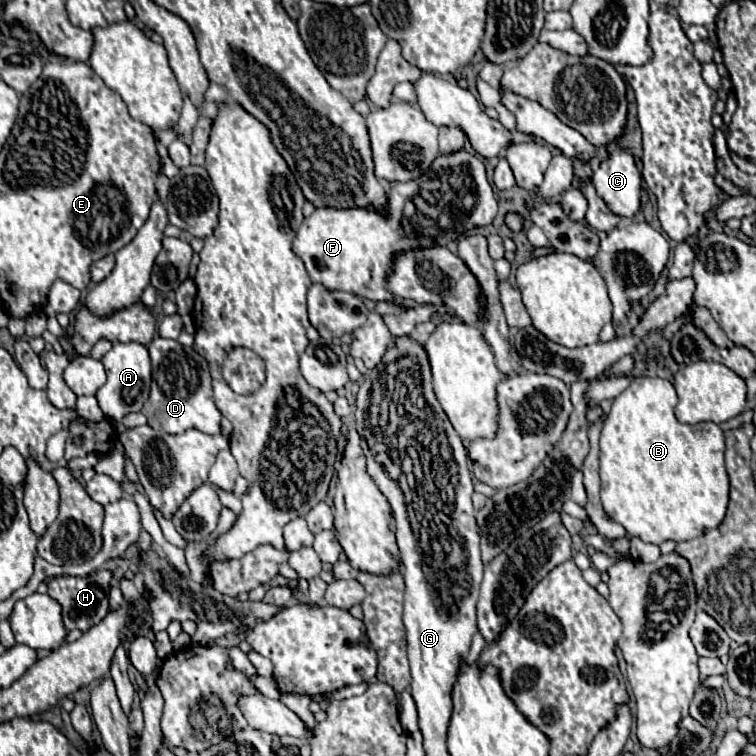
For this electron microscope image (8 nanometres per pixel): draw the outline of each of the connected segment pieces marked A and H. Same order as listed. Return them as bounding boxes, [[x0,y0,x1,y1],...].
[[96,342,150,422],[48,570,112,632]]

